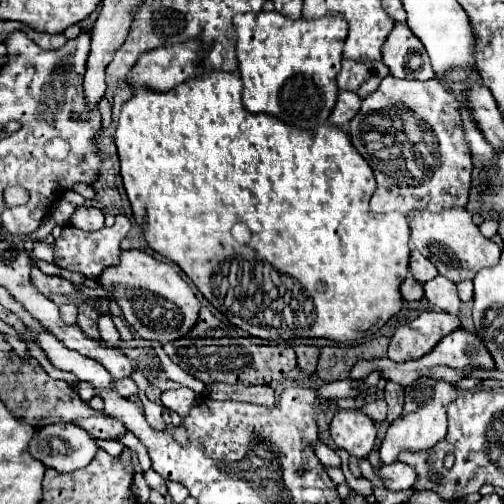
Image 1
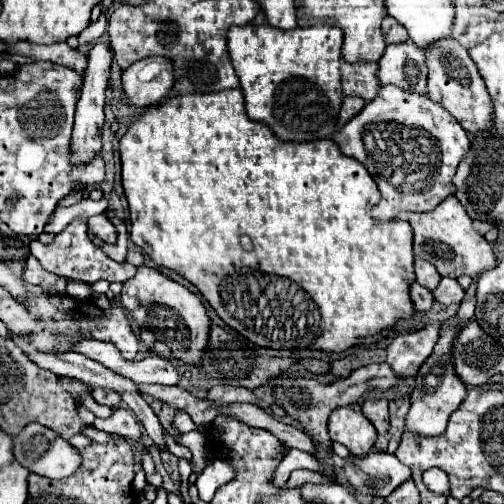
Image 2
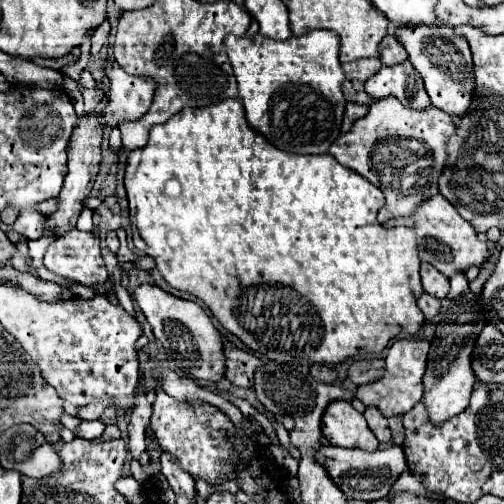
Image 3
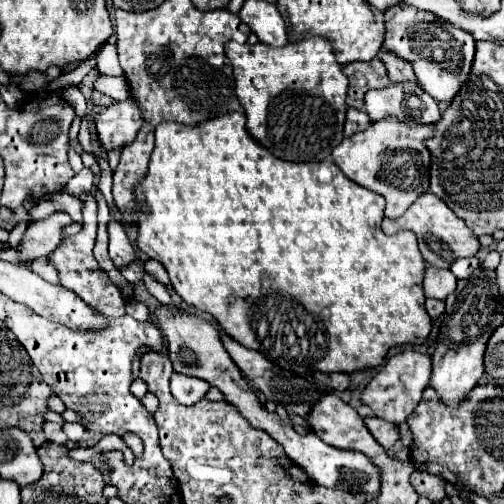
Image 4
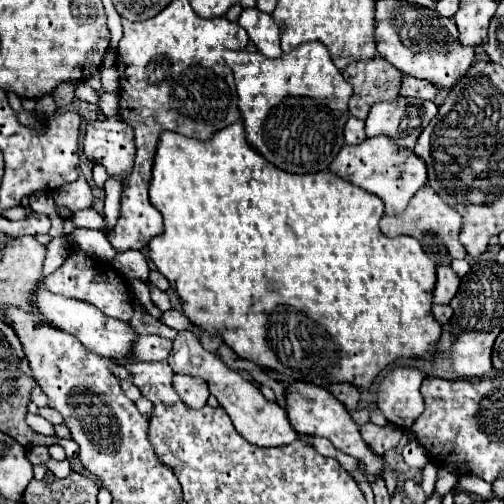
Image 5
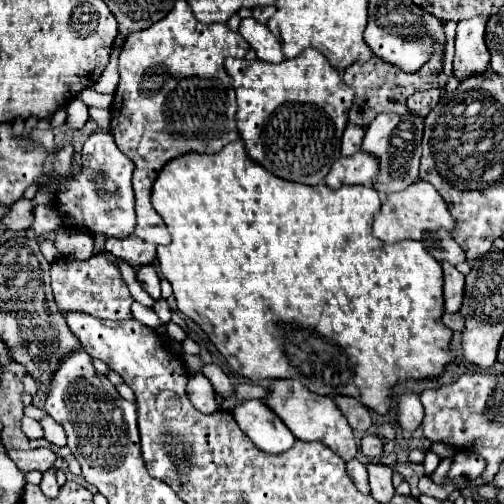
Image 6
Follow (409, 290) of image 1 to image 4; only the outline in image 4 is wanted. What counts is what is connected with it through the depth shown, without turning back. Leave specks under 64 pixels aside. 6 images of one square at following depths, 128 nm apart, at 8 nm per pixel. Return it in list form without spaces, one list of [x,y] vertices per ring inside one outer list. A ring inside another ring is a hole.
[[[426,298],[426,312],[430,314],[432,320],[436,320],[444,312],[444,302],[442,300],[434,300],[434,298]]]

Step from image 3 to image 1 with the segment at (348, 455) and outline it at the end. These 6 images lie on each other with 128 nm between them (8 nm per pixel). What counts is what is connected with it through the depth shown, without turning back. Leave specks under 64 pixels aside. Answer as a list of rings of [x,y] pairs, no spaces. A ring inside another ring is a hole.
[[[396,462],[396,464],[388,464],[380,468],[380,478],[384,482],[384,486],[392,492],[400,492],[400,490],[408,490],[414,486],[414,482],[418,480],[418,474],[412,466],[404,464],[404,462]]]

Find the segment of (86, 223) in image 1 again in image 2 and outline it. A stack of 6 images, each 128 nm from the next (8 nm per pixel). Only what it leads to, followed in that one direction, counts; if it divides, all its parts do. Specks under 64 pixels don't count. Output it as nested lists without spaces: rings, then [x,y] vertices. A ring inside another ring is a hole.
[[[98,214],[98,216],[92,216],[88,220],[88,230],[98,236],[100,240],[108,242],[108,244],[114,244],[116,242],[116,230],[114,230],[114,224],[110,222],[110,218],[106,214]]]

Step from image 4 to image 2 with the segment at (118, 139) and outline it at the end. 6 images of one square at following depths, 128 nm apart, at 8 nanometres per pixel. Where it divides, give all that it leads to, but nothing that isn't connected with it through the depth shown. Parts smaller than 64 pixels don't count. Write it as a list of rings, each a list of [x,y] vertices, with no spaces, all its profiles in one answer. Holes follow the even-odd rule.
[[[148,56],[132,64],[128,70],[122,72],[122,86],[126,92],[126,102],[144,108],[148,104],[160,104],[164,98],[170,96],[174,86],[174,62],[164,56]]]

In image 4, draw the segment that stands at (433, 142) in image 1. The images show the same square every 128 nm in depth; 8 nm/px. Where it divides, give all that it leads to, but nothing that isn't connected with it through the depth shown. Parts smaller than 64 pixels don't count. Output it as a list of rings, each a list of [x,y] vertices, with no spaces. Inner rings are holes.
[[[386,116],[378,122],[372,122],[366,130],[356,132],[350,138],[344,138],[332,150],[332,158],[350,180],[354,180],[356,184],[360,184],[372,192],[378,192],[386,198],[386,218],[400,218],[418,196],[422,196],[430,190],[432,156],[430,156],[430,150],[426,148],[426,140],[430,140],[432,136],[434,136],[434,124],[408,124],[394,116]]]

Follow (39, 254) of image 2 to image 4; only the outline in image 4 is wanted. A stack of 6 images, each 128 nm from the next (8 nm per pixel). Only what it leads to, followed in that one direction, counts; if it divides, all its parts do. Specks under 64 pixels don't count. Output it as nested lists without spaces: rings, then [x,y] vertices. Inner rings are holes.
[[[91,193],[82,194],[82,200],[86,200],[83,206],[83,227],[76,236],[68,236],[60,242],[60,246],[56,248],[56,252],[48,254],[50,264],[58,270],[60,276],[60,284],[72,292],[76,292],[88,306],[104,312],[106,316],[122,316],[124,312],[124,298],[120,294],[120,290],[110,282],[110,278],[106,276],[106,272],[100,268],[98,260],[92,254],[94,242],[96,242],[98,221],[97,221],[97,203]]]

